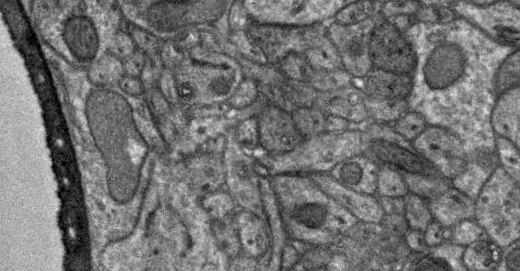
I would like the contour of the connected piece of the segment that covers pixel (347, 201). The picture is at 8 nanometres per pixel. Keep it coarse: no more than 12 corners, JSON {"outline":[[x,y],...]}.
{"outline":[[330,173],[308,176],[359,221],[381,223],[377,195],[357,193]]}

